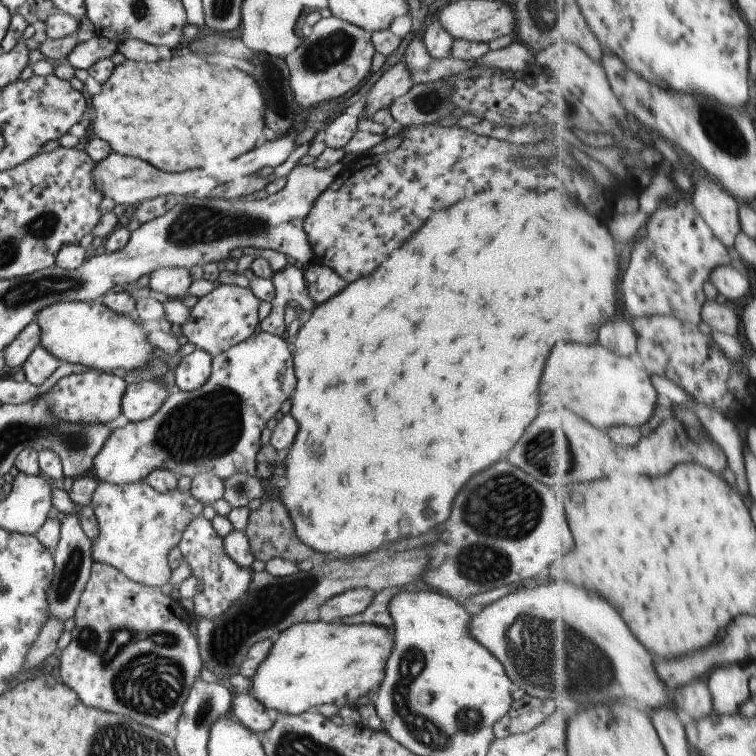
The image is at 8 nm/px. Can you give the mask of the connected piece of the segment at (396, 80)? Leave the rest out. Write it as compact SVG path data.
M401 60L386 71L372 86L368 97L364 97L368 119L380 109L390 108L392 102L413 87L409 66Z

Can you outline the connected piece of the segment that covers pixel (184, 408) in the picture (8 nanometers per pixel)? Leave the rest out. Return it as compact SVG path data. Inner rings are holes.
M261 331L222 354L213 356L210 376L200 388L193 391L174 390L150 418L129 422L112 431L94 459L92 474L98 481L108 481L115 485L142 482L151 471L167 468L178 477L190 478L202 473L212 473L222 480L236 473L254 475L261 450L261 432L266 422L276 416L276 412L293 395L296 388L293 356L288 351L288 341L286 337Z

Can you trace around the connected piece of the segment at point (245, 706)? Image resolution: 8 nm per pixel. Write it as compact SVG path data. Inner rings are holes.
M235 690L230 712L234 713L244 726L260 736L270 730L276 717L275 711L257 701L248 690Z

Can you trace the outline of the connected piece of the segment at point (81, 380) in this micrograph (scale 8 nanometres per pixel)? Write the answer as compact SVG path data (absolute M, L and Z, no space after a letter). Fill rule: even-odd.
M91 369L83 374L71 374L60 378L47 392L47 401L53 410L53 417L63 421L84 424L111 424L121 413L121 402L128 383L117 374Z

